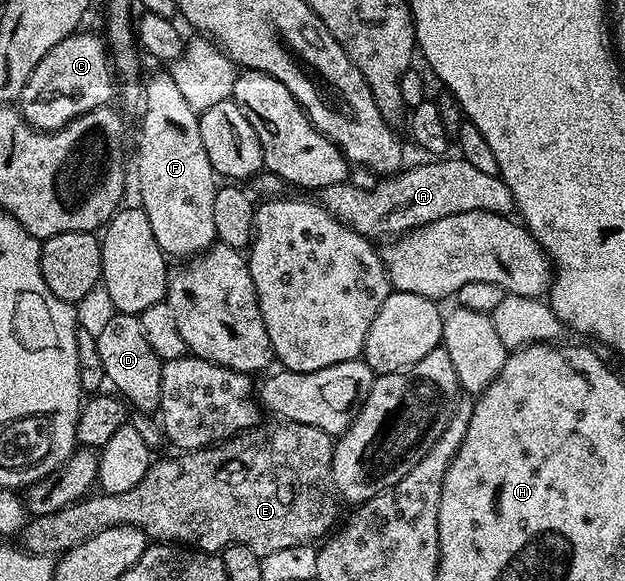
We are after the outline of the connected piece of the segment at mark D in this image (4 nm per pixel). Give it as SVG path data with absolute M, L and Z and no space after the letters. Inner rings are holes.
M112 312L111 318L95 333L97 352L101 354L103 376L110 388L127 402L132 410L154 414L161 403L161 367L163 362L149 347L145 331L134 313ZM115 388L115 389L114 389Z

